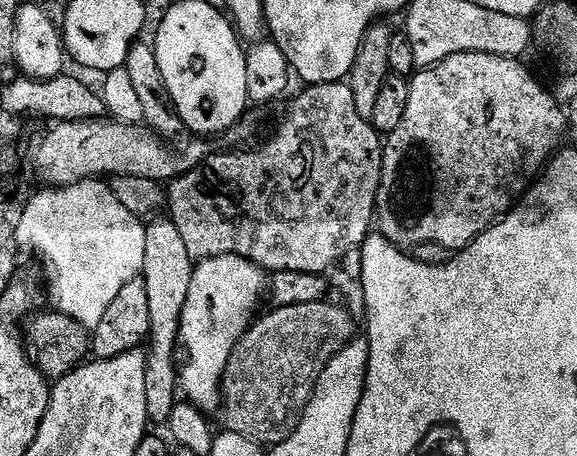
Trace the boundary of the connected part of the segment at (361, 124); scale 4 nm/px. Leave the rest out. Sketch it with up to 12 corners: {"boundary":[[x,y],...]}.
{"boundary":[[312,84],[256,152],[165,188],[191,259],[330,273],[384,141]]}

